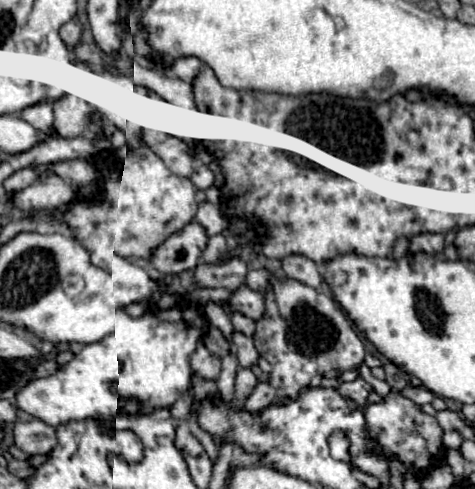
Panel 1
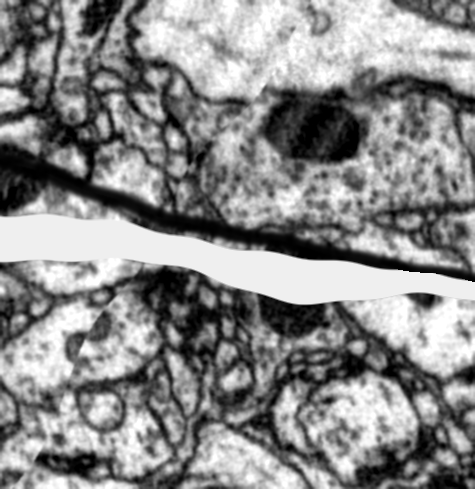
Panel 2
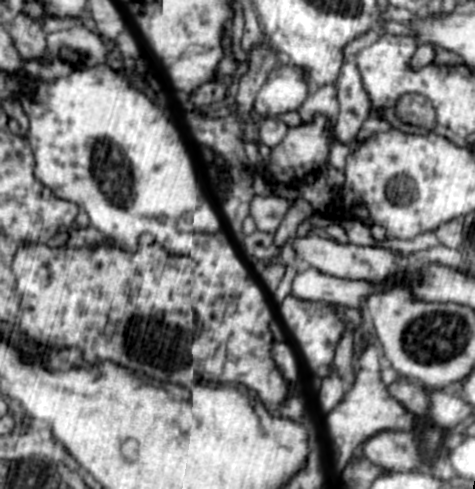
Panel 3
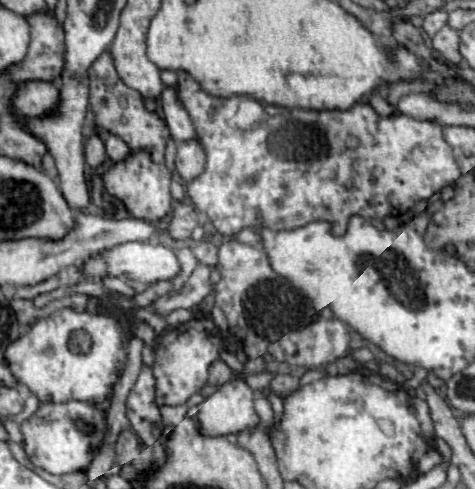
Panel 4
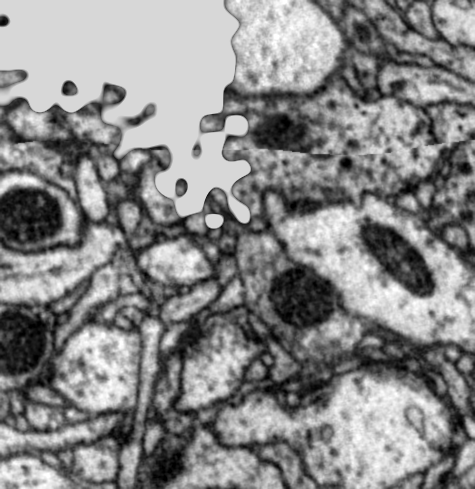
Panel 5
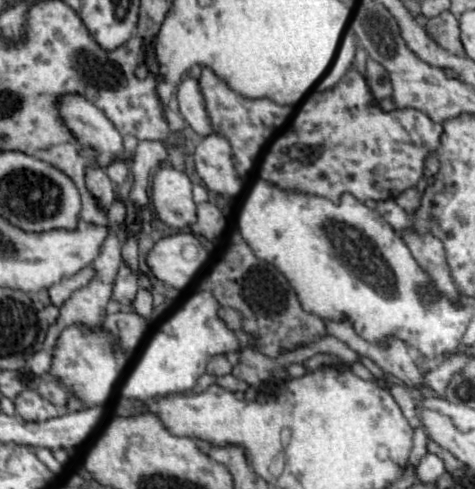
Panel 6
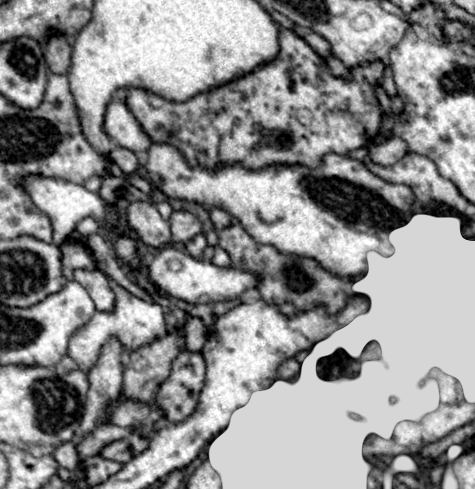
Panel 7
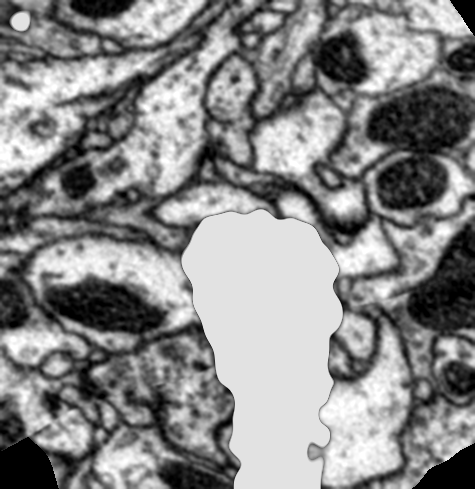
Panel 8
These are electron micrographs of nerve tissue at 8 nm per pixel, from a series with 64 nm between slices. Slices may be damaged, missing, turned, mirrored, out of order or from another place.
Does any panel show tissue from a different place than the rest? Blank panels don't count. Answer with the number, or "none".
none

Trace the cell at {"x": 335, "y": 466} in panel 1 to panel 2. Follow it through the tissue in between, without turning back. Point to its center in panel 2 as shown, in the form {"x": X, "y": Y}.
{"x": 294, "y": 393}

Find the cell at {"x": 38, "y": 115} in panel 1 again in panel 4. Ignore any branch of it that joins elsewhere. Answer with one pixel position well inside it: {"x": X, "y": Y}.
{"x": 6, "y": 41}

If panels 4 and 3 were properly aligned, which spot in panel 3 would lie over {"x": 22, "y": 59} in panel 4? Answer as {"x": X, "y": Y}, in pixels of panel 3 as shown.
{"x": 379, "y": 483}

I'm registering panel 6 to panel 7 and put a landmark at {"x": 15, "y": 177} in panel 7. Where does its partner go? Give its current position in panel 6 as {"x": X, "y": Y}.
{"x": 68, "y": 103}

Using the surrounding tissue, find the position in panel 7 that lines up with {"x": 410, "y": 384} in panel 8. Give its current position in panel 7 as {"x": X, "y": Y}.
{"x": 72, "y": 65}

